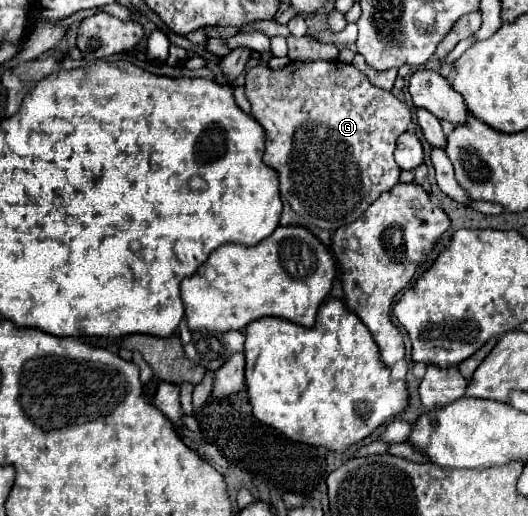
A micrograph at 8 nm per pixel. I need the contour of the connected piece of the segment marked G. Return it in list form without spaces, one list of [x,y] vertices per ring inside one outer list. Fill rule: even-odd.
[[[290,61],[284,69],[270,69],[270,67],[258,65],[258,67],[252,67],[252,69],[246,71],[246,97],[248,97],[250,105],[252,105],[252,117],[266,129],[264,163],[278,171],[280,195],[292,205],[292,209],[300,217],[304,217],[312,225],[334,233],[338,227],[356,221],[362,215],[362,211],[372,205],[372,201],[376,201],[384,191],[392,189],[398,183],[400,167],[394,161],[394,147],[396,147],[396,137],[402,135],[408,129],[410,121],[412,121],[410,109],[408,109],[406,103],[398,101],[390,91],[374,87],[368,81],[368,77],[362,71],[358,71],[352,63],[340,63],[340,61]]]

